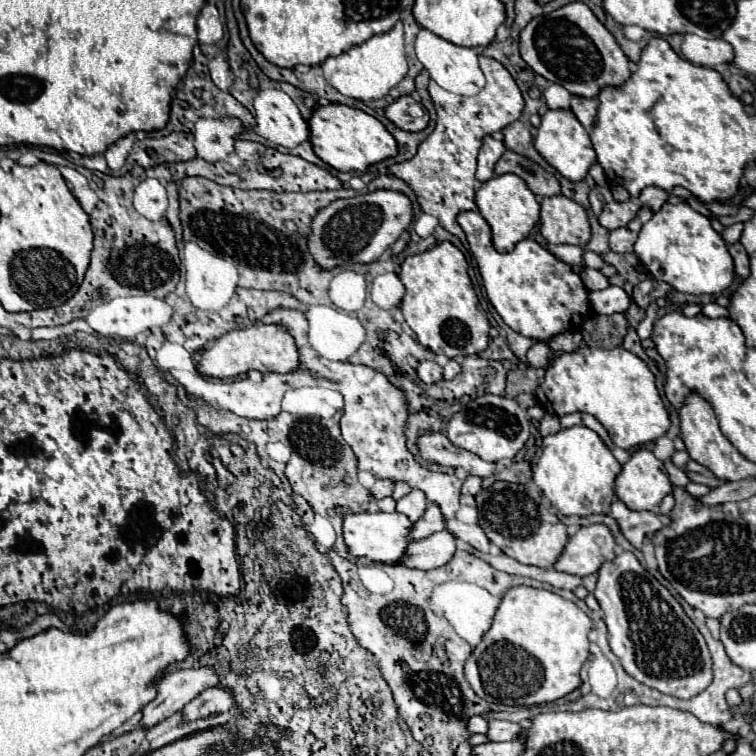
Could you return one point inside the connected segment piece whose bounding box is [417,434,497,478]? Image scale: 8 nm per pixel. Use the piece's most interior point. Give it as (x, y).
(436, 448)

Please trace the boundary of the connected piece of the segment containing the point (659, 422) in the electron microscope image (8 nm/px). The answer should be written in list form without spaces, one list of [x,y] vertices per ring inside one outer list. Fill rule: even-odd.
[[[581,346],[577,352],[559,356],[545,372],[539,384],[553,412],[565,416],[571,412],[587,412],[595,416],[609,432],[615,446],[631,450],[653,442],[669,428],[669,416],[655,386],[655,376],[643,360],[625,348],[599,350]]]

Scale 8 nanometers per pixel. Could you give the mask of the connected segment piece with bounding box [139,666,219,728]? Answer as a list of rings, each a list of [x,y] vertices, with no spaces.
[[[203,666],[195,670],[173,670],[155,682],[157,698],[149,702],[141,714],[139,726],[151,728],[171,714],[183,710],[191,698],[197,698],[203,690],[217,686],[219,674],[215,674],[213,666]]]

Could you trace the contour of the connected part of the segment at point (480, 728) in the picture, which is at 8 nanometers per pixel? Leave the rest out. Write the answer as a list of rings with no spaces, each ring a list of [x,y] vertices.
[[[473,716],[473,718],[469,718],[467,728],[469,728],[469,732],[483,732],[485,734],[489,730],[489,722],[483,716]]]

